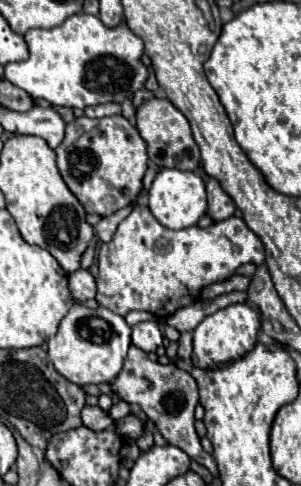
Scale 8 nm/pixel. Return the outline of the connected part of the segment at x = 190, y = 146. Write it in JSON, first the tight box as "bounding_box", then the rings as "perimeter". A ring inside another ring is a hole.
{"bounding_box":[133,89,201,170],"perimeter":[[[143,89],[137,91],[133,98],[133,105],[137,108],[137,112],[135,112],[137,130],[139,130],[141,138],[147,144],[149,158],[157,166],[163,166],[163,168],[195,170],[199,166],[199,162],[201,162],[201,154],[199,154],[199,146],[197,146],[193,134],[191,134],[191,126],[189,126],[187,118],[169,100],[159,100],[159,98],[152,98],[153,96],[153,92]],[[146,100],[147,102],[144,102]]]}

